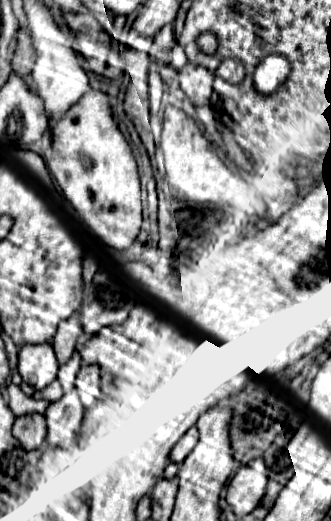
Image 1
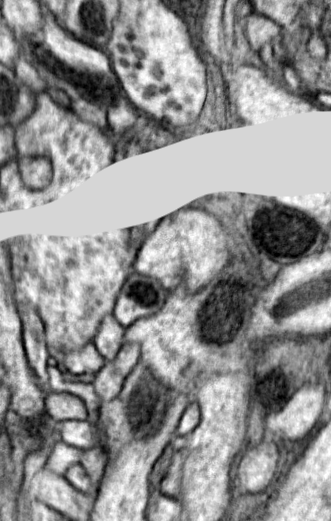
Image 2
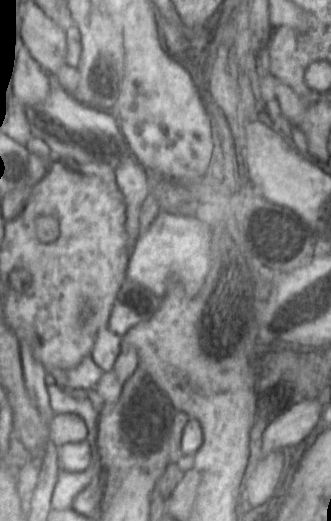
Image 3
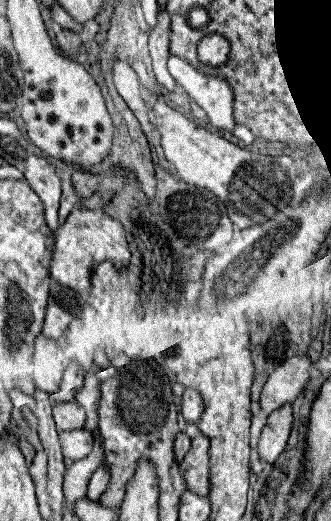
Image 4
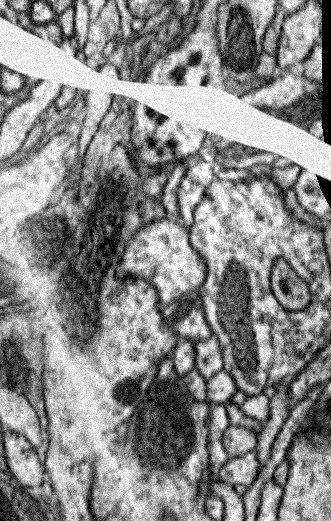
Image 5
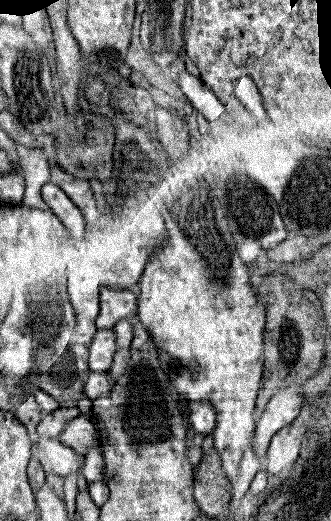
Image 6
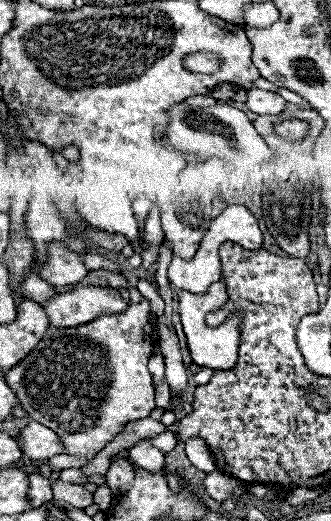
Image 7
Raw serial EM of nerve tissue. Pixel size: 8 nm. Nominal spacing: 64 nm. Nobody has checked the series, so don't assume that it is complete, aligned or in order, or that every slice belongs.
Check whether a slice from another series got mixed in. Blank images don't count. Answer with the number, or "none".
7

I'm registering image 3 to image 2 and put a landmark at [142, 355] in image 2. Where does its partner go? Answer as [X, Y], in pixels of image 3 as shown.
[138, 365]

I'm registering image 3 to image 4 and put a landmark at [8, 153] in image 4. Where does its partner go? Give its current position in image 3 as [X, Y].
[102, 147]

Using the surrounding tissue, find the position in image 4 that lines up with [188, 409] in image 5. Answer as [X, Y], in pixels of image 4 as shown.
[117, 379]

